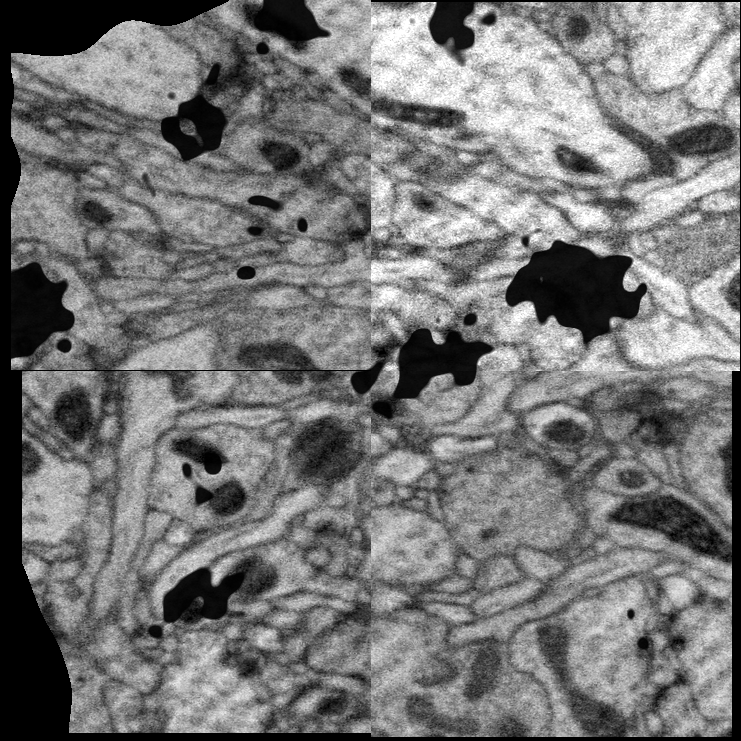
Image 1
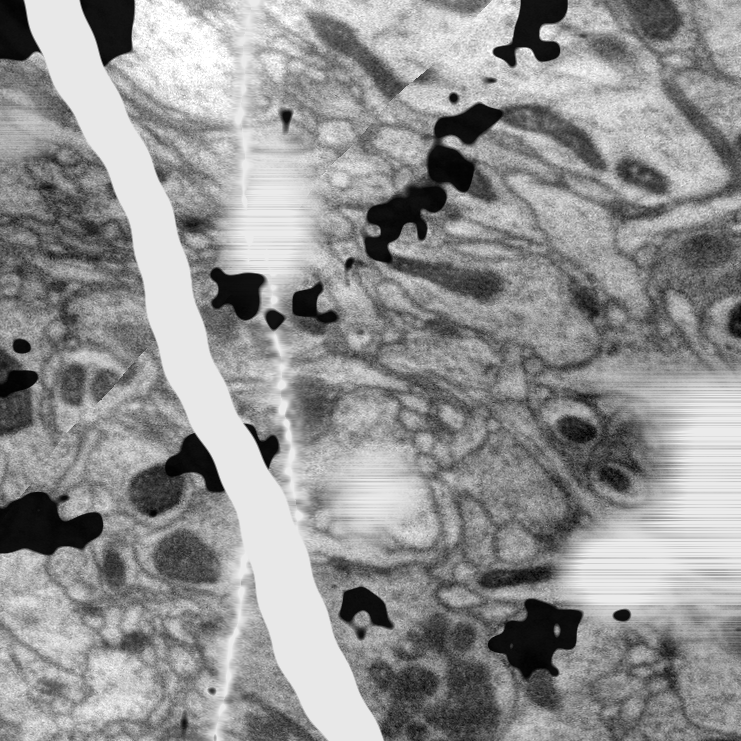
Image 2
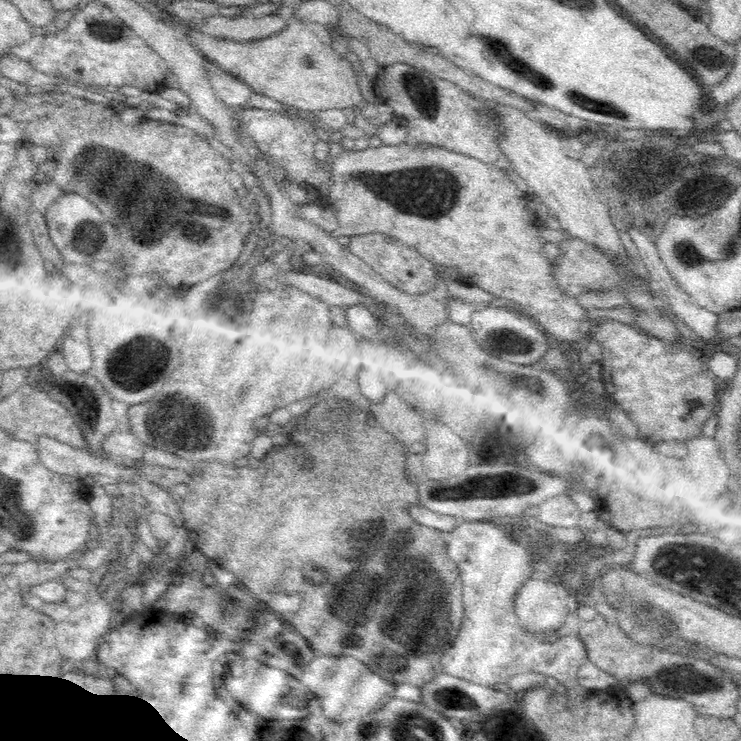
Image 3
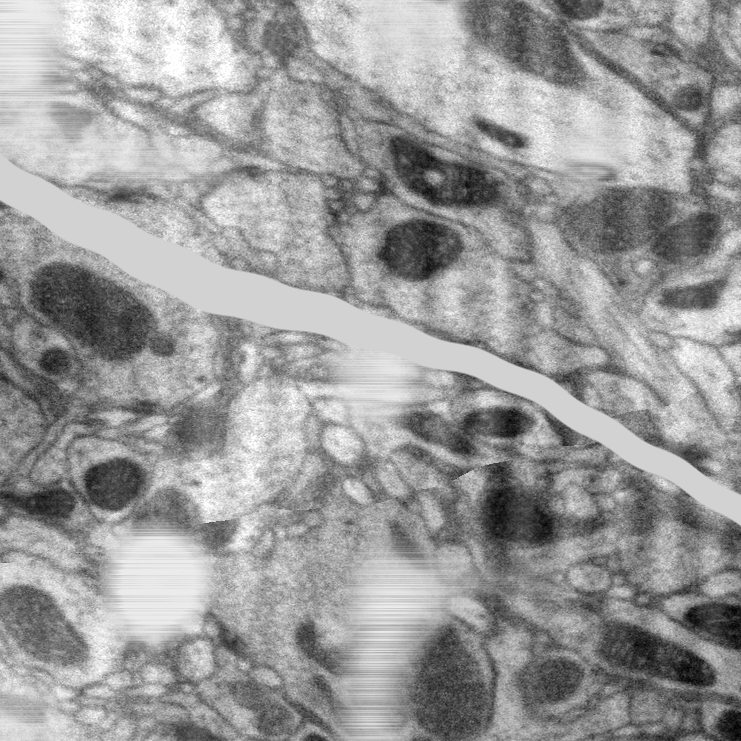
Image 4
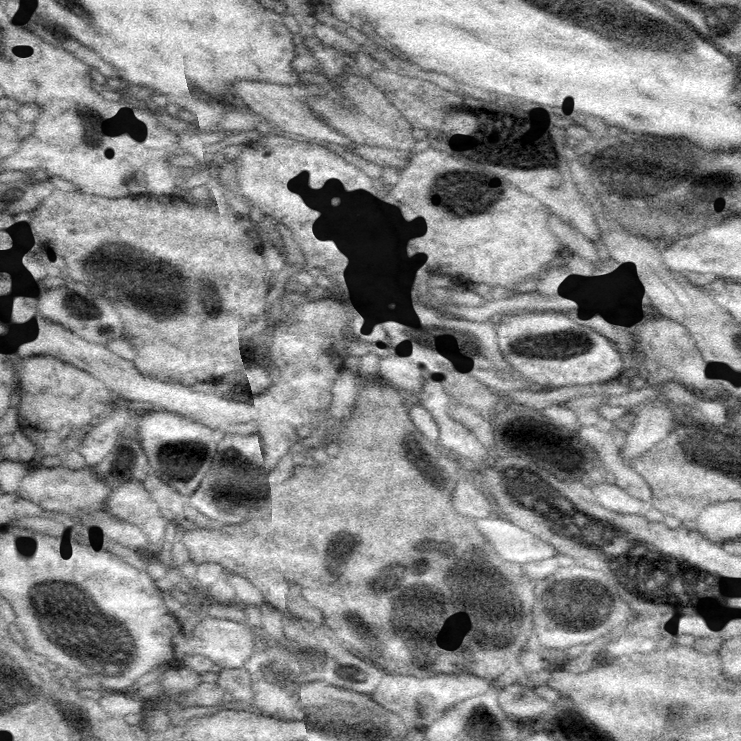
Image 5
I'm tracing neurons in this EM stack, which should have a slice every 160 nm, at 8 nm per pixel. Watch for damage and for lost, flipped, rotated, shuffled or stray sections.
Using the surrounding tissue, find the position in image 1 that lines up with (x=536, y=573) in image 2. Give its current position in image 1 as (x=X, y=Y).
(x=547, y=582)

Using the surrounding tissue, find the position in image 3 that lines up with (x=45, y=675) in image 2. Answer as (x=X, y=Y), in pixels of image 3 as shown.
(x=9, y=545)

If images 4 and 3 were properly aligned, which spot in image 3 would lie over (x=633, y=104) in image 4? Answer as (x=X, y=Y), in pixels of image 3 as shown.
(x=665, y=56)

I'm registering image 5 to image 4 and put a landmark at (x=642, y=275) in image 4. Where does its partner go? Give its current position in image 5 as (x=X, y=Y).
(x=675, y=215)

